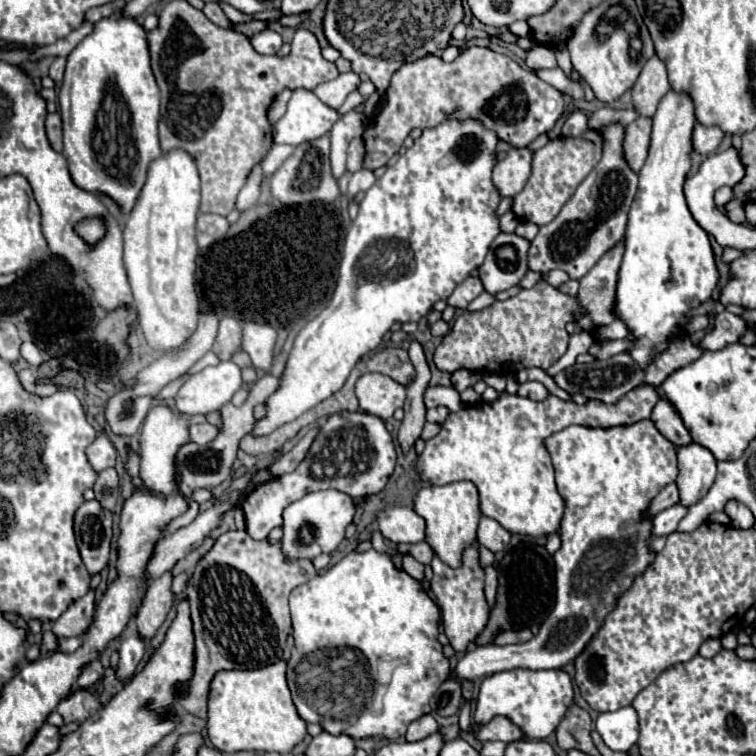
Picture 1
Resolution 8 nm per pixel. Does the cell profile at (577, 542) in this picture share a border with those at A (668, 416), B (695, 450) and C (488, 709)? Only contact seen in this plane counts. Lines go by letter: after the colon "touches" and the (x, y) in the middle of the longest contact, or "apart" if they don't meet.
A: touches (662, 434)
B: touches (677, 465)
C: touches (523, 668)

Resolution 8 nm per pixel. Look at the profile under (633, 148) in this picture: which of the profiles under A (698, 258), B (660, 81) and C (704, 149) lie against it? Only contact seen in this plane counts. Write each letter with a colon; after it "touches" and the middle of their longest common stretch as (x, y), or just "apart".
A: touches (648, 146)
B: touches (645, 116)
C: apart

